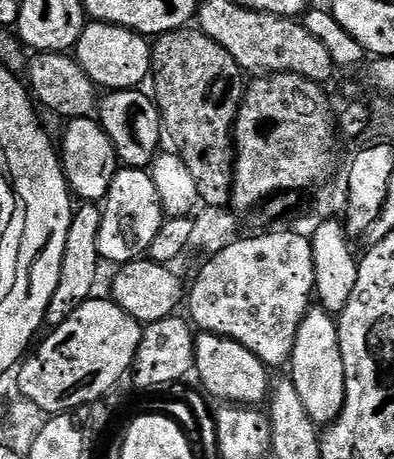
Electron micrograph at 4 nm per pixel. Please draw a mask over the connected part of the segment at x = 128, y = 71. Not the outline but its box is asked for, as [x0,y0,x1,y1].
[76,20,152,90]

